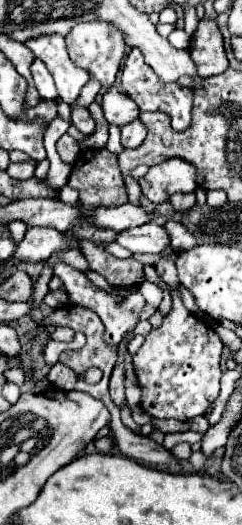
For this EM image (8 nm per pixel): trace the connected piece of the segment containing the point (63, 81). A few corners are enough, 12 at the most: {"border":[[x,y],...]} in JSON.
{"border":[[61,35],[25,43],[55,79],[59,99],[73,103],[89,81],[69,59]]}

